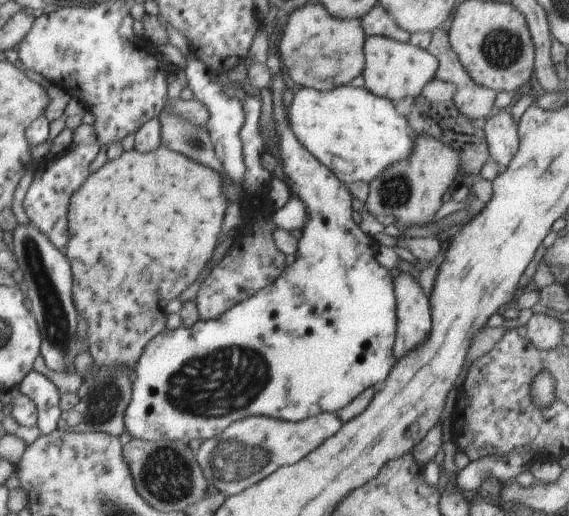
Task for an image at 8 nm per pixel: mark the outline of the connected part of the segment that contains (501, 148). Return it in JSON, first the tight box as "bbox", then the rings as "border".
{"bbox":[482,109,518,169],"border":[[[502,109],[497,115],[489,117],[482,131],[488,157],[504,169],[515,156],[518,147],[516,125],[510,117],[509,109]]]}

